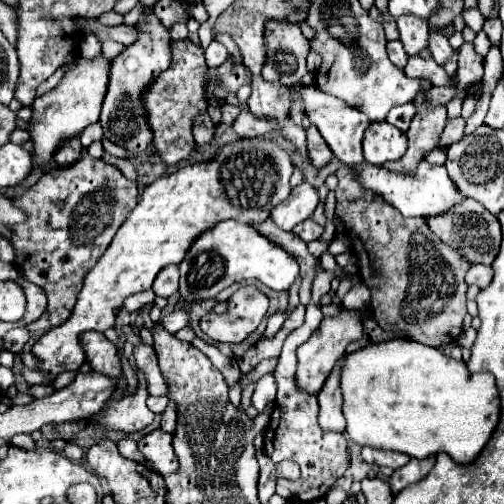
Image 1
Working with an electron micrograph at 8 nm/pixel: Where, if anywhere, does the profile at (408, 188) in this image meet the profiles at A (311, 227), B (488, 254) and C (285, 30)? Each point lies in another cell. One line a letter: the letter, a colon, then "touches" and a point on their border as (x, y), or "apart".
A: apart
B: touches (448, 211)
C: apart

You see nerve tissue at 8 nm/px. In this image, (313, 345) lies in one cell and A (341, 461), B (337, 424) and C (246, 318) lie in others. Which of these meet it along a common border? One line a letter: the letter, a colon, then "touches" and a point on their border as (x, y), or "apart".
A: touches (297, 361)
B: touches (329, 374)
C: apart

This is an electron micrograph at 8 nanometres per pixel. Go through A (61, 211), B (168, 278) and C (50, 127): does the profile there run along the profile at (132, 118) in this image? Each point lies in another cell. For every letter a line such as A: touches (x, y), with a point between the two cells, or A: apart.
A: apart
B: apart
C: touches (106, 91)

